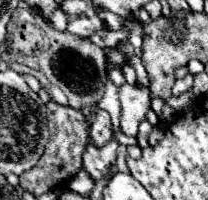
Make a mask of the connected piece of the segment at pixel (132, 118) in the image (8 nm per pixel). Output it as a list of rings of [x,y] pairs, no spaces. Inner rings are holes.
[[[124,83],[118,89],[118,97],[120,97],[120,105],[122,105],[120,129],[122,129],[124,135],[136,137],[138,123],[146,117],[148,109],[150,109],[150,93],[148,93],[148,87]]]

